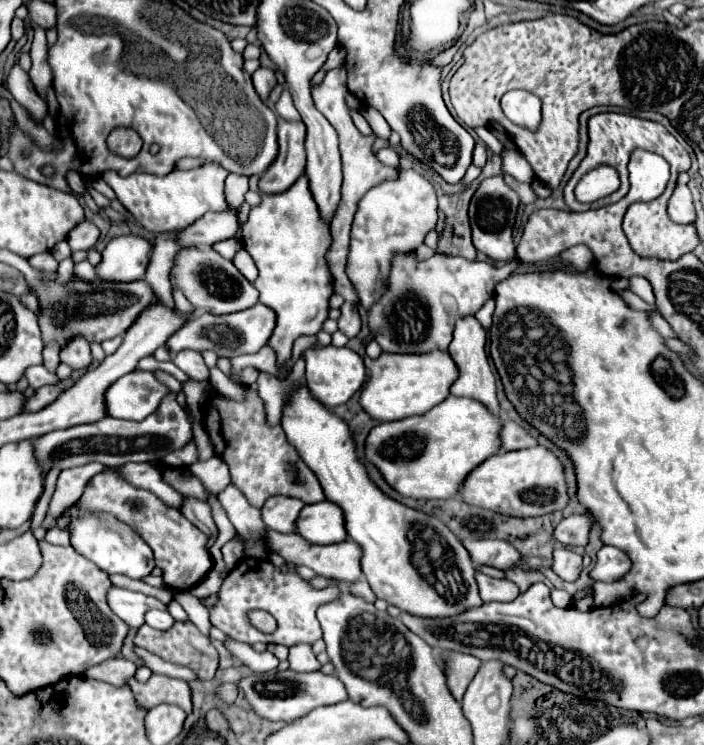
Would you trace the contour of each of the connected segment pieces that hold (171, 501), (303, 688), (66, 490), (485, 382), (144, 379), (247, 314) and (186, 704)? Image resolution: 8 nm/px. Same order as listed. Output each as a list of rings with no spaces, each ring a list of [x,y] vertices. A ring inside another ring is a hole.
[[[151,462],[149,464],[123,464],[123,466],[117,466],[115,472],[123,480],[127,480],[129,484],[153,492],[167,506],[181,510],[181,504],[183,504],[185,496],[179,494],[171,484],[167,484],[163,480],[163,472],[155,464],[151,464]]]
[[[285,670],[283,674],[281,672],[267,672],[267,674],[259,674],[259,676],[251,674],[247,678],[241,678],[239,688],[245,694],[247,702],[251,704],[251,708],[255,710],[255,714],[265,720],[291,722],[295,718],[309,714],[313,708],[327,706],[327,704],[339,704],[339,702],[347,700],[345,686],[337,680],[337,676],[335,674],[325,676],[323,672],[299,674],[293,670]]]
[[[83,464],[83,466],[77,466],[77,468],[69,468],[69,470],[63,470],[59,474],[59,480],[57,480],[57,488],[55,488],[55,494],[51,498],[51,504],[49,504],[49,512],[47,512],[47,518],[43,522],[43,528],[51,528],[51,520],[53,516],[57,518],[65,506],[73,504],[81,494],[83,494],[83,488],[85,484],[99,472],[103,472],[107,466],[105,464]]]
[[[461,318],[455,326],[455,334],[453,334],[453,342],[449,346],[449,356],[453,358],[453,362],[459,368],[459,378],[451,384],[451,394],[453,396],[467,396],[467,398],[475,398],[479,402],[483,402],[493,414],[499,412],[499,402],[495,396],[495,376],[491,372],[487,354],[485,354],[485,330],[481,328],[481,324],[475,318]]]
[[[131,372],[113,382],[105,392],[105,412],[113,418],[143,420],[157,410],[159,400],[167,394],[167,386],[155,380],[151,372]]]
[[[257,302],[253,308],[233,312],[233,314],[223,314],[223,316],[205,312],[201,316],[197,316],[193,322],[183,324],[167,340],[167,346],[173,354],[177,354],[183,348],[197,350],[197,352],[213,350],[217,356],[225,356],[225,358],[233,358],[233,356],[241,356],[241,354],[255,354],[269,342],[275,322],[277,322],[277,316],[275,316],[273,308],[265,308],[265,304],[261,304],[261,302]]]
[[[153,673],[148,682],[138,682],[133,676],[127,680],[127,686],[131,688],[139,708],[151,710],[153,706],[165,702],[183,708],[187,714],[191,712],[191,690],[184,680]]]

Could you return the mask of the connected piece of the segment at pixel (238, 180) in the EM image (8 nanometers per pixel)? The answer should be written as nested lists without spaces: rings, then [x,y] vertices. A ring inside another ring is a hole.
[[[229,174],[225,180],[225,194],[227,194],[227,204],[229,208],[239,208],[243,204],[243,196],[249,190],[247,178],[239,174]]]

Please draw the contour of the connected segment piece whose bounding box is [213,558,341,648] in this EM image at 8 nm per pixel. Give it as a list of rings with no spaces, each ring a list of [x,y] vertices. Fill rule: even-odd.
[[[243,558],[239,564],[239,572],[229,572],[227,582],[219,590],[219,602],[213,612],[213,626],[223,630],[227,636],[255,644],[255,642],[273,642],[283,644],[287,648],[295,644],[313,644],[321,638],[321,628],[315,618],[317,608],[325,602],[333,602],[341,596],[341,586],[327,586],[323,590],[313,590],[303,578],[299,578],[295,572],[281,574],[277,566],[273,566],[267,560],[255,560],[255,558]],[[261,608],[275,616],[277,630],[273,634],[263,634],[255,630],[247,620],[247,610]]]

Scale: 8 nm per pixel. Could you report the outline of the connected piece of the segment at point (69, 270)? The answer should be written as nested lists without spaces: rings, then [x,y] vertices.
[[[71,257],[61,261],[57,269],[58,276],[56,282],[59,284],[65,283],[73,274],[73,269],[74,263]]]

